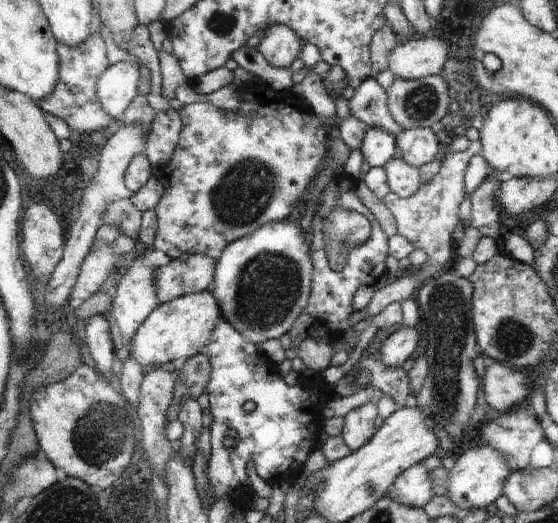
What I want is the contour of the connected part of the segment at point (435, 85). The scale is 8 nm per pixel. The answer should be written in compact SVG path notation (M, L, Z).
M429 75L415 80L394 78L386 88L386 106L391 118L401 130L413 130L413 128L438 127L438 121L446 112L447 84L439 75Z

